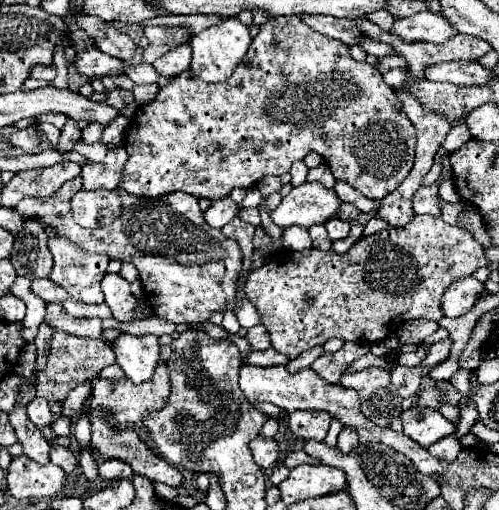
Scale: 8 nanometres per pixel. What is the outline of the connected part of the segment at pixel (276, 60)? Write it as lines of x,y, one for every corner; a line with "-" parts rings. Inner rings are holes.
282,16
282,18
274,18
274,20
266,22
264,26
260,26
260,32
252,40
252,46
246,52
246,58
242,58
242,62
236,66
234,74
226,82
208,84
208,82
202,82
200,78
194,78
194,74
190,74
190,70
184,70
182,74
174,76
164,88
160,88
158,96
152,102
148,102
136,110
136,114
130,122
124,146
126,146
130,158
128,158
126,168
122,172
122,188
130,194
136,194
136,196
154,198
154,196
162,196
162,194
170,194
170,192
180,190
180,192
192,194
196,198
204,196
204,198
214,200
214,198
228,196
232,188
250,188
250,186
258,184
262,180
262,176
268,176
268,174
280,176
280,174
290,170
294,160
302,160
306,154
316,152
324,158
324,162
328,164
328,168
332,170
336,180
346,180
350,186
354,186
366,198
382,200
382,198
386,198
386,194
394,192
402,184
406,174
412,170
416,130
414,130
412,122
408,120
408,116
404,114
402,102
398,100
394,88
384,84
382,74
376,68
372,68
366,62
352,60
348,54
348,46
344,42
338,42
334,38
328,38
328,36
314,32
298,16

